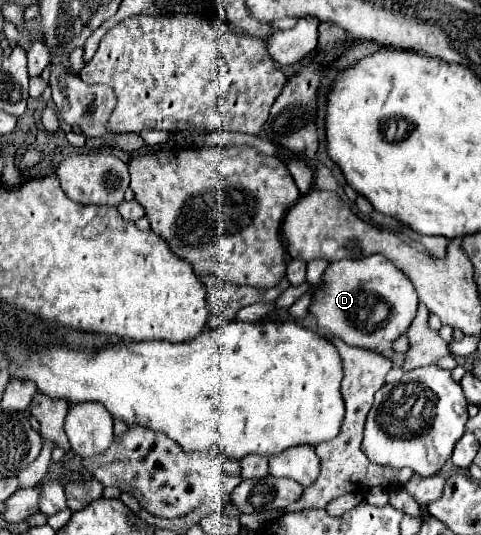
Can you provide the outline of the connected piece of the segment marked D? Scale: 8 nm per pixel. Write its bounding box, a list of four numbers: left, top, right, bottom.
[309,255,417,349]

